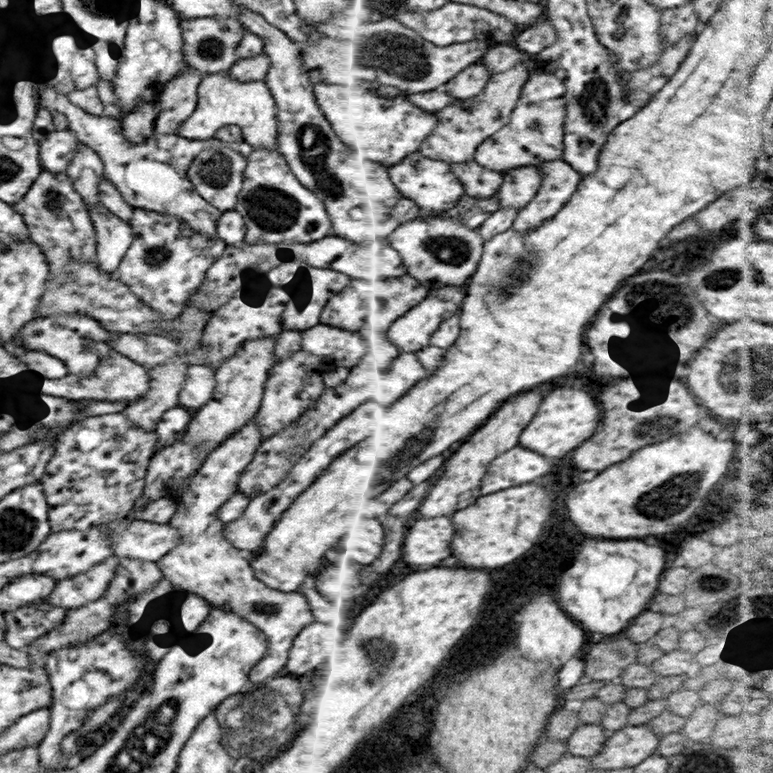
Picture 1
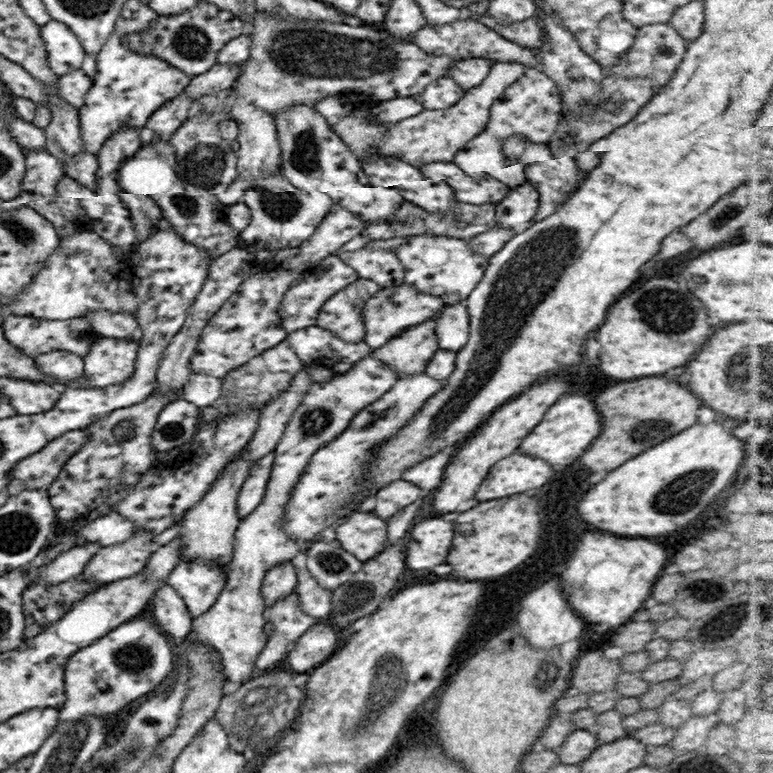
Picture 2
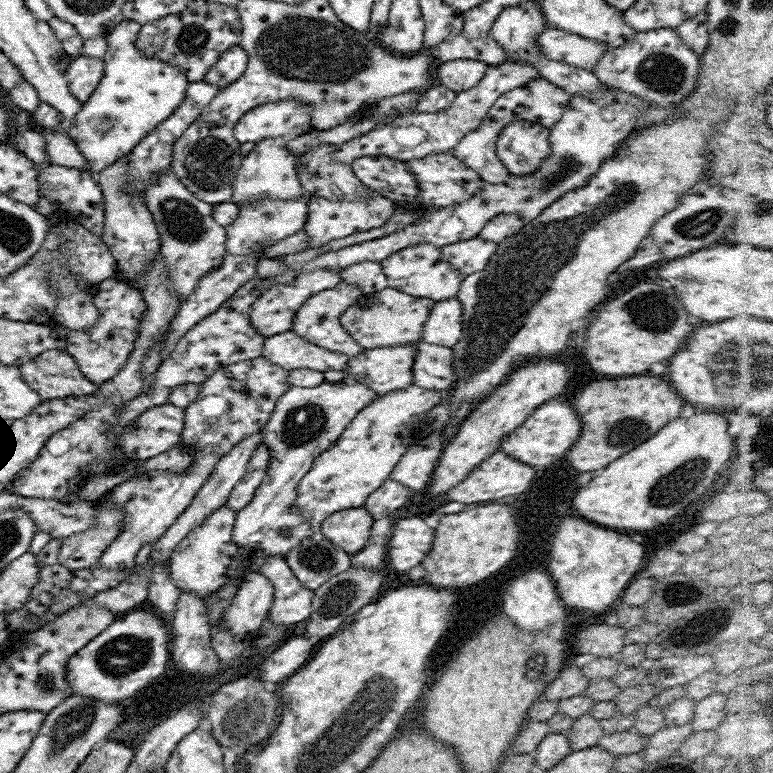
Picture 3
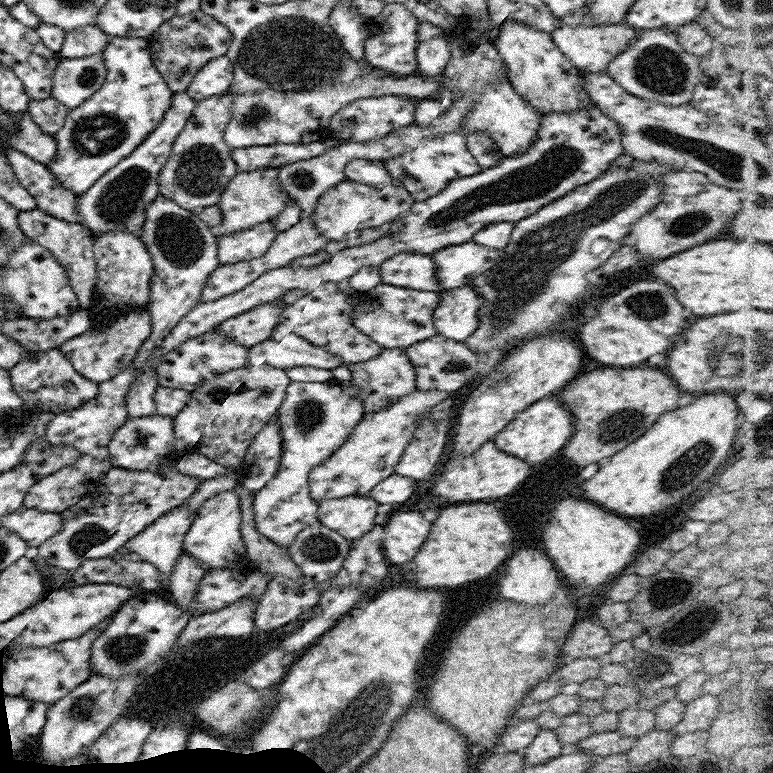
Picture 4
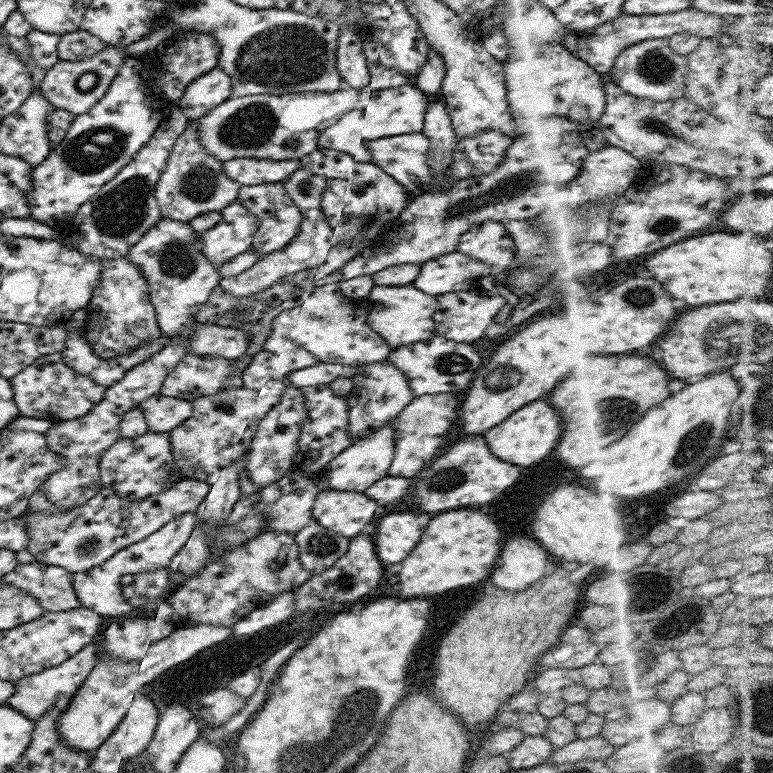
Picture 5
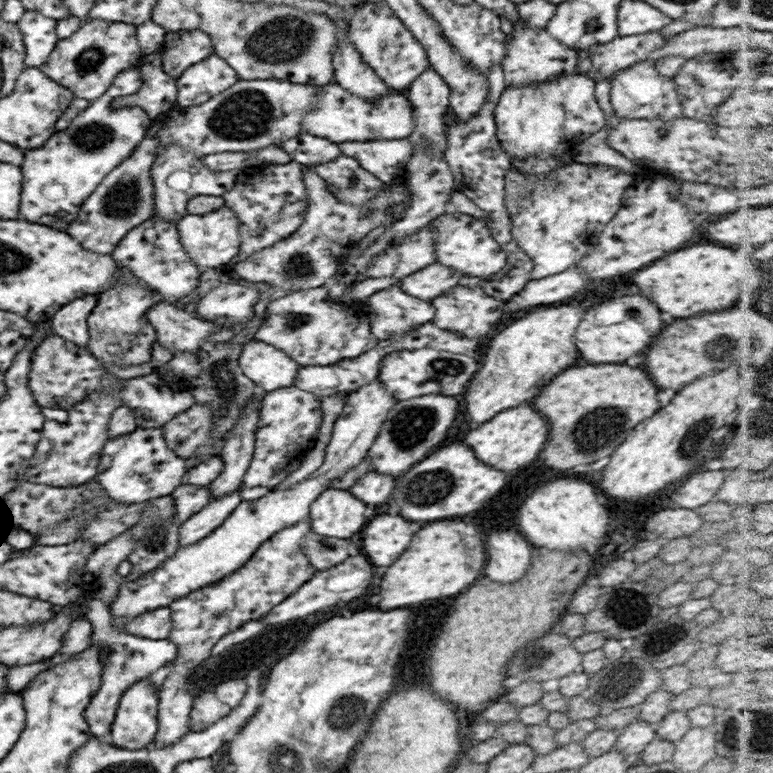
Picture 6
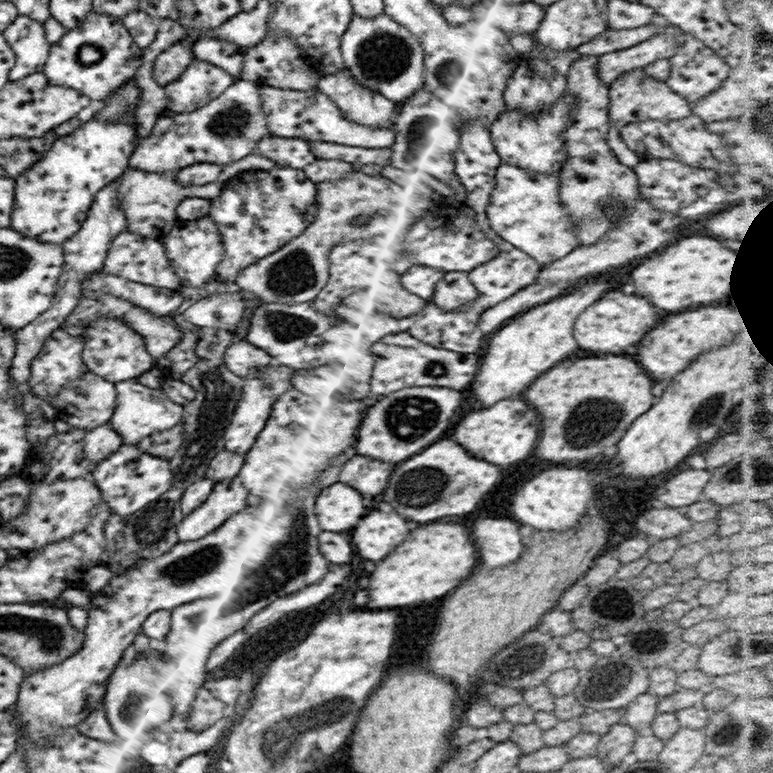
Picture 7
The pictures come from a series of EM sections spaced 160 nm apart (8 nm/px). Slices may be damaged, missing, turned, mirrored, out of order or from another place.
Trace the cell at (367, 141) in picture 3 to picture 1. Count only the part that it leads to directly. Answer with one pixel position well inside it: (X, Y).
(460, 128)

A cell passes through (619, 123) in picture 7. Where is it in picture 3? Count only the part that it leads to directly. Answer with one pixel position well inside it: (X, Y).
(655, 65)

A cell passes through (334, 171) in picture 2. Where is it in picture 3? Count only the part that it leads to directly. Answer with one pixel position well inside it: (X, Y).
(323, 177)

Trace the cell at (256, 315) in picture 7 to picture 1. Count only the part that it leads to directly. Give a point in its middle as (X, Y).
(346, 311)

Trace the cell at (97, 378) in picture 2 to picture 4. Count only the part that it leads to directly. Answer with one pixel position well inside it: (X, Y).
(99, 355)

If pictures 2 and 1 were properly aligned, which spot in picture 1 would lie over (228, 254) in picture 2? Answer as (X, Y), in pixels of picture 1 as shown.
(219, 261)

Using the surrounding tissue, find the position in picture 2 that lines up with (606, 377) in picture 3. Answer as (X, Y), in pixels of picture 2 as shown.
(615, 376)

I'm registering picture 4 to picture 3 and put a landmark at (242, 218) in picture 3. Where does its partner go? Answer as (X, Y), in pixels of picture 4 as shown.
(237, 224)

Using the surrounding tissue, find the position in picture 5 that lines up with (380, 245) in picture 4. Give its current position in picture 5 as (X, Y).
(379, 247)

